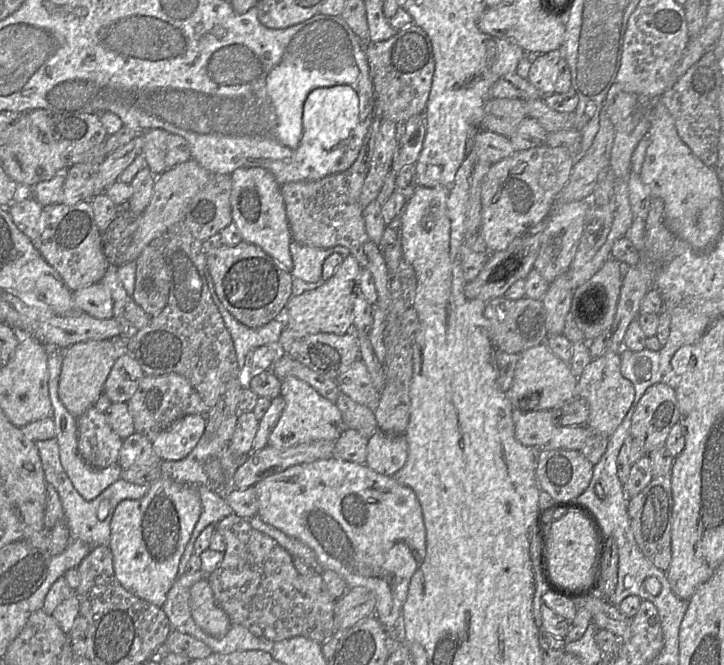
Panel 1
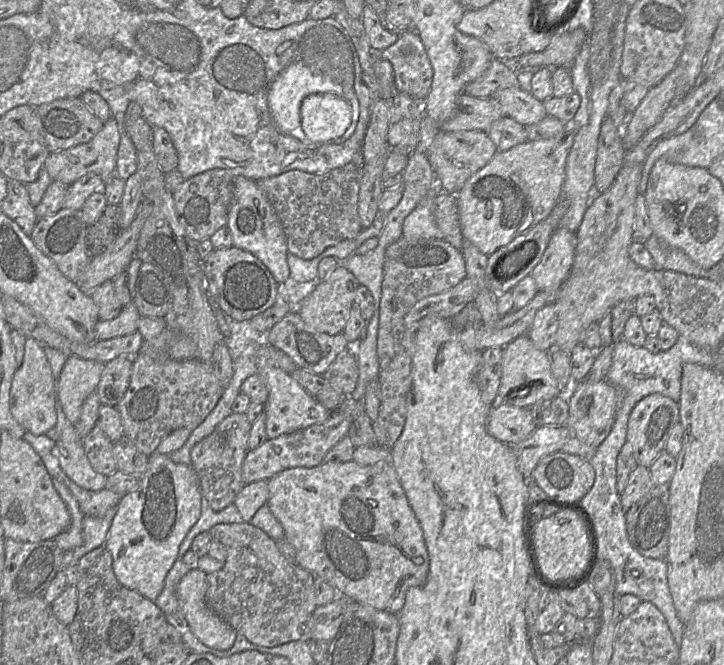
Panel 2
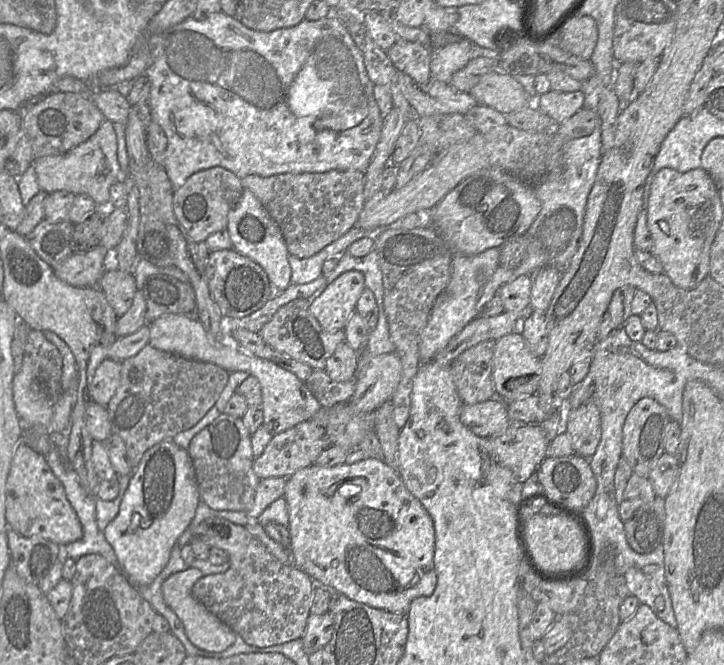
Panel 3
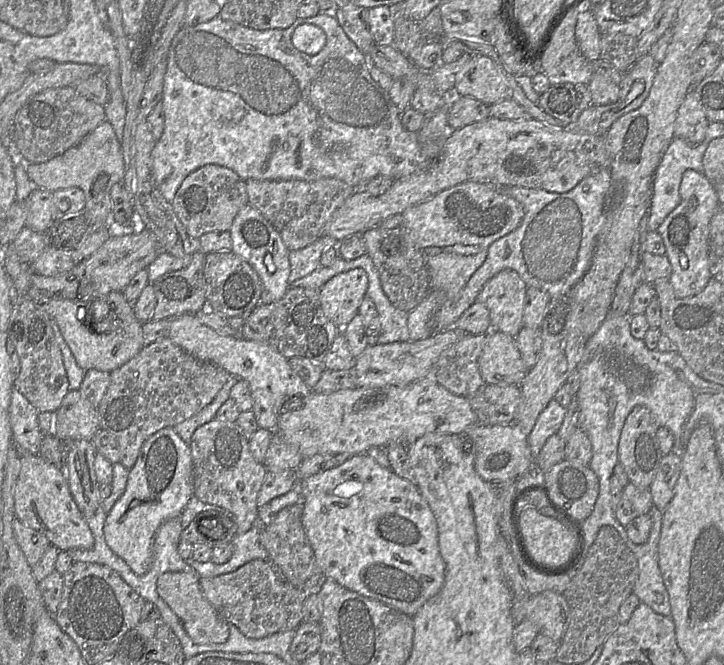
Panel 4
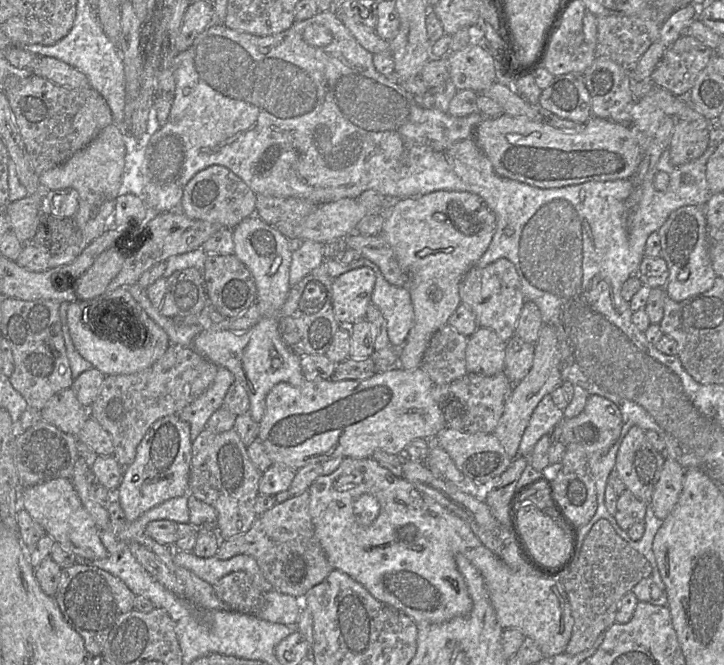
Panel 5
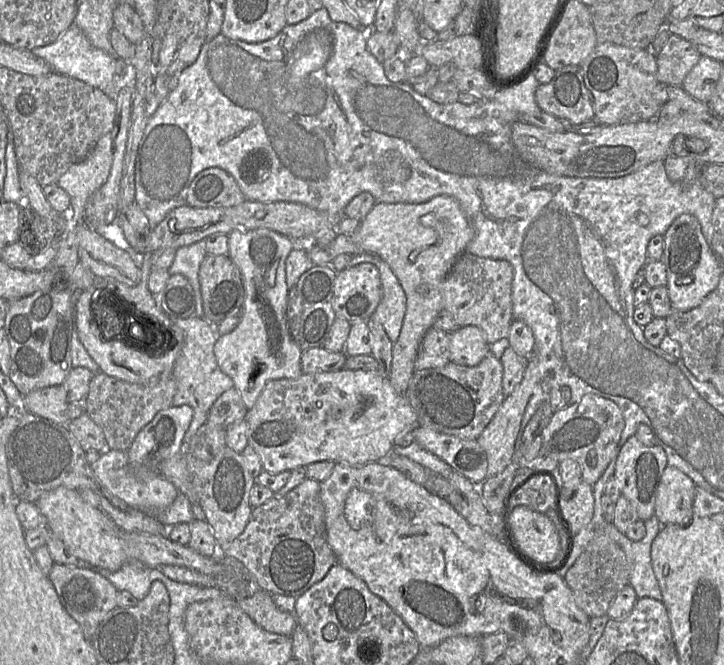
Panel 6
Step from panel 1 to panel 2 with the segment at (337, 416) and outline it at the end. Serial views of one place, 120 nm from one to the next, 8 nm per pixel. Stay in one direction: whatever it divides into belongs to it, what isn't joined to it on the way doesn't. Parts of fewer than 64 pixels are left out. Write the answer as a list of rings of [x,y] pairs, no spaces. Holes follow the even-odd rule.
[[[259,364],[257,374],[263,378],[269,391],[263,410],[266,415],[268,439],[322,423],[330,416],[331,413],[285,371],[273,365]]]

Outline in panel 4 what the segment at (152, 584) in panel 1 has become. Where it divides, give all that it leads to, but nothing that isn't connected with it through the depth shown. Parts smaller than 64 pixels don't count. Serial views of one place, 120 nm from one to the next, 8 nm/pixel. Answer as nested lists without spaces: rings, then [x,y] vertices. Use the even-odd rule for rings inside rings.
[[[165,427],[150,436],[141,446],[137,461],[130,469],[124,493],[107,514],[104,538],[111,550],[121,557],[137,575],[144,575],[153,560],[153,542],[160,526],[172,518],[181,516],[194,495],[194,466],[191,449],[176,433],[174,427]]]

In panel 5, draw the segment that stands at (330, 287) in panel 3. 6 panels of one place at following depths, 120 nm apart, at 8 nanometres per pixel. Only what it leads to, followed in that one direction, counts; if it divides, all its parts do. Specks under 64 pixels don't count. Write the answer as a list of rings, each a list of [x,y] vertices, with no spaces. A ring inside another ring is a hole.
[[[369,267],[356,268],[333,280],[332,307],[339,323],[354,324],[365,319],[375,281]]]

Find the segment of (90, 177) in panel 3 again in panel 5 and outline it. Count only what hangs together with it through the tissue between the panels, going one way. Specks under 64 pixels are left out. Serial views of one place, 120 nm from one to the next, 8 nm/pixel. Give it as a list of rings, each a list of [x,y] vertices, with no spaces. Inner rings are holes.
[[[110,124],[66,162],[39,175],[43,191],[73,188],[78,192],[79,204],[74,220],[84,245],[90,244],[108,229],[116,228],[114,224],[111,227],[109,221],[115,212],[116,199],[121,194],[125,157],[125,134],[115,124]]]

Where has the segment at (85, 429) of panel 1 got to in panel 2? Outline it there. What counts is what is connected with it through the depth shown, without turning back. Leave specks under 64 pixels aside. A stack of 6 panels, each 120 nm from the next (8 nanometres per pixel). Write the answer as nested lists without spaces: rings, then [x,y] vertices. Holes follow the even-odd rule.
[[[95,425],[86,435],[83,445],[85,454],[96,472],[109,476],[117,471],[113,455],[113,441],[99,426]]]

